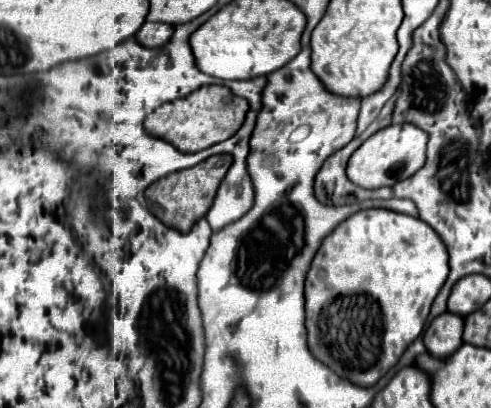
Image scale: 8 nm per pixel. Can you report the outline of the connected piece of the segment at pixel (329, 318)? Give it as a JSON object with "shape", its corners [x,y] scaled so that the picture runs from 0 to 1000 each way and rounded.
{"shape":[[[745,512],[692,547],[656,591],[623,679],[623,806],[640,875],[684,919],[725,944],[758,949],[811,890],[827,850],[859,816],[876,752],[916,669],[912,635],[908,596],[851,532],[794,512]]]}

